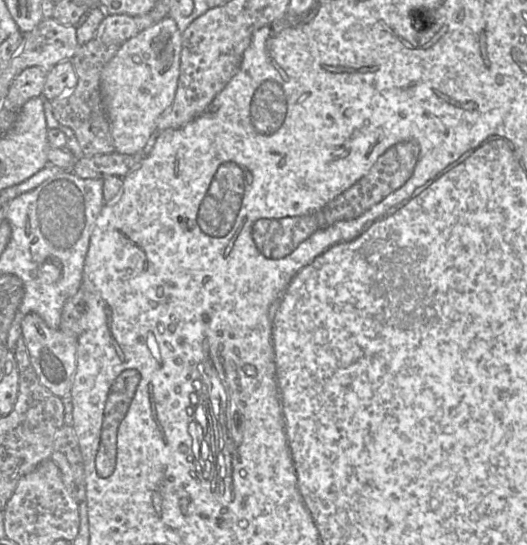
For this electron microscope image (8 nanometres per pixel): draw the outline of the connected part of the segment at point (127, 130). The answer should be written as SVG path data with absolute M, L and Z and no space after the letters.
M165 17L119 46L100 75L101 99L108 119L115 152L125 155L148 153L156 137L156 120L173 103L180 75L182 32L176 22Z

